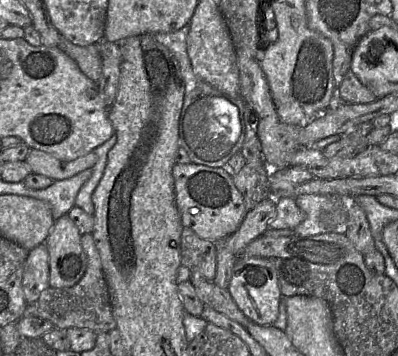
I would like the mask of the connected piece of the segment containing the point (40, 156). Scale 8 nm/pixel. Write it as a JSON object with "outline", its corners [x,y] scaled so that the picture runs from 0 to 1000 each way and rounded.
{"outline":[[[75,416],[63,452],[80,486],[113,492],[131,506],[156,506],[231,472],[244,447],[241,430],[226,424],[188,449],[158,452],[113,424]]]}

